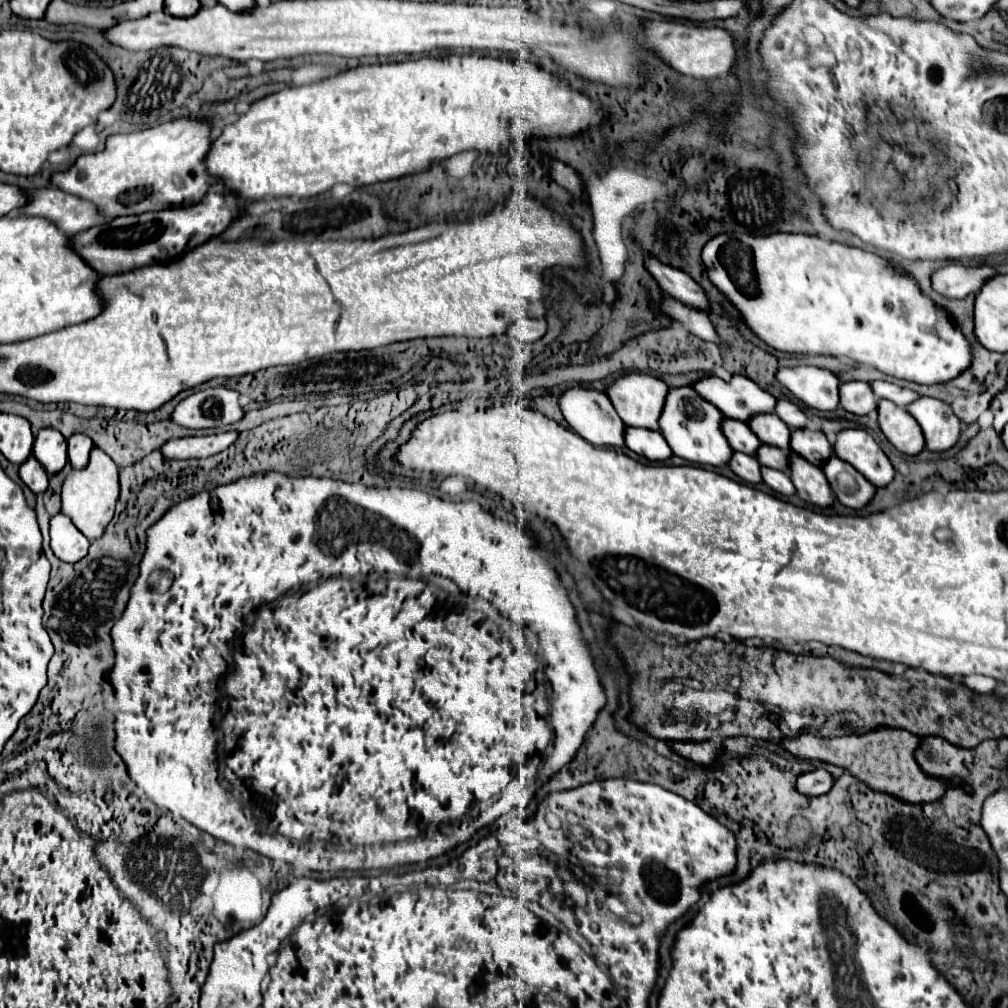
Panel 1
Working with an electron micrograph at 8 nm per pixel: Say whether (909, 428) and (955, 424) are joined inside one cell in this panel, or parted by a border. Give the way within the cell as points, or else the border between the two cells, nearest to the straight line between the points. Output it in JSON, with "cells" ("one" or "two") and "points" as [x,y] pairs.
{"cells":"two","points":[[907,408],[907,411],[915,418],[915,421],[917,421],[917,423],[919,423],[919,425],[921,426],[926,443],[925,448]]}

